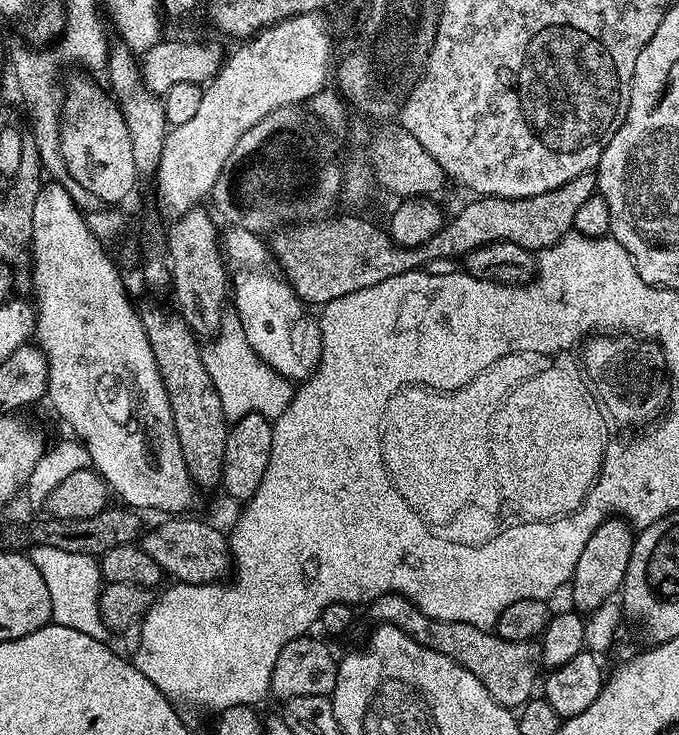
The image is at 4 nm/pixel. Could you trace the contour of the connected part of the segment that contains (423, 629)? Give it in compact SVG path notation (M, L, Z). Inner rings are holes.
M388 592L385 596L380 596L377 600L371 601L367 605L366 611L368 611L369 618L373 620L373 625L389 624L394 626L398 630L402 630L414 642L418 642L438 654L446 654L446 658L450 658L454 662L458 662L458 666L470 670L470 674L474 674L474 678L478 678L478 682L482 682L482 686L486 686L488 693L504 708L509 710L519 709L533 699L535 692L532 691L535 688L537 691L538 677L542 672L539 643L527 640L510 642L509 640L503 640L501 636L495 635L491 631L475 628L466 622L435 620L426 614L422 614L422 610L418 610L418 606L414 606L406 597L400 596L396 592Z

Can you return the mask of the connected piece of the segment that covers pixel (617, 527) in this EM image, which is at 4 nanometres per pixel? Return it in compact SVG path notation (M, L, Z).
M622 518L603 520L594 530L590 542L586 542L586 546L582 546L582 554L578 554L578 566L572 571L571 607L575 611L581 614L591 614L623 589L624 575L626 574L626 566L630 562L633 539L633 529Z

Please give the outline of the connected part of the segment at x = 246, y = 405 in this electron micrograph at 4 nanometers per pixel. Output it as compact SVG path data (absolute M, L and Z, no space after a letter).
M225 319L209 344L212 345L203 349L204 365L229 421L241 420L249 414L275 418L288 409L294 395L294 384L288 381L291 379L285 373L275 372L265 360L260 359L260 355L250 346L239 319Z

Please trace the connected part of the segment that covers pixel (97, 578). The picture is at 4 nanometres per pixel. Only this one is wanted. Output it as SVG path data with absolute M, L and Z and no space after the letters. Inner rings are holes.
M45 544L35 545L30 555L34 566L38 566L38 574L42 574L46 581L46 590L50 590L52 620L62 626L70 626L70 630L78 630L78 634L90 634L90 638L104 640L109 631L100 617L102 577L99 563L86 554L69 554L66 550L54 550L54 546Z

